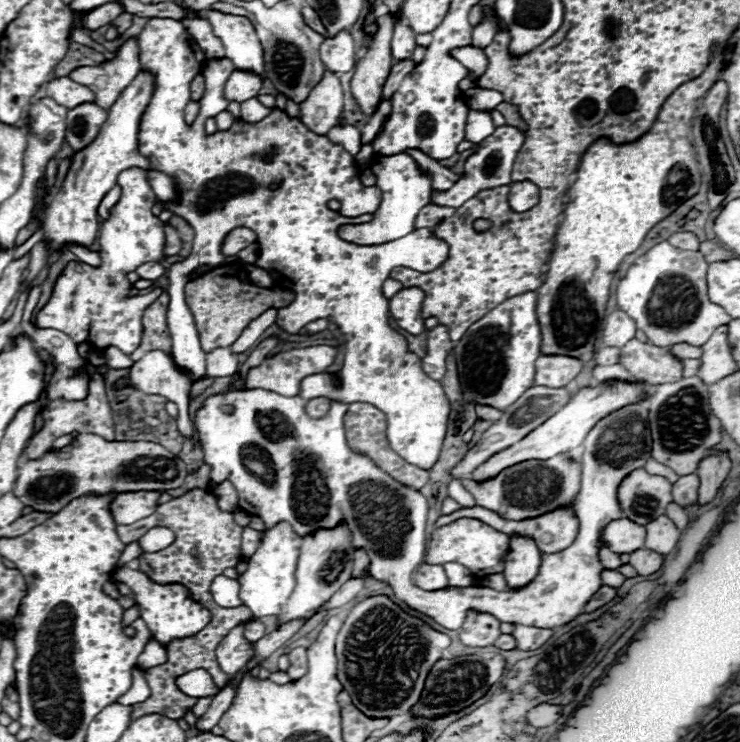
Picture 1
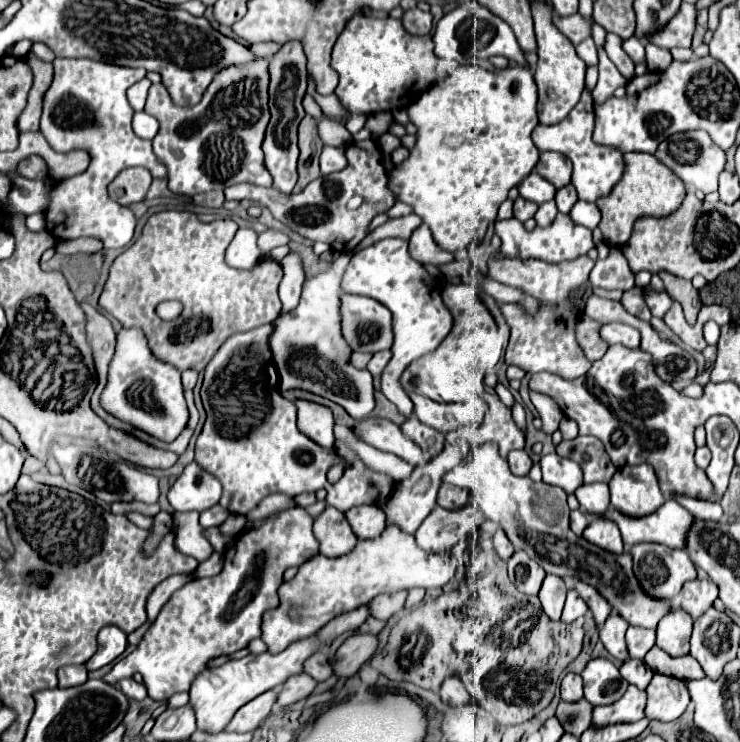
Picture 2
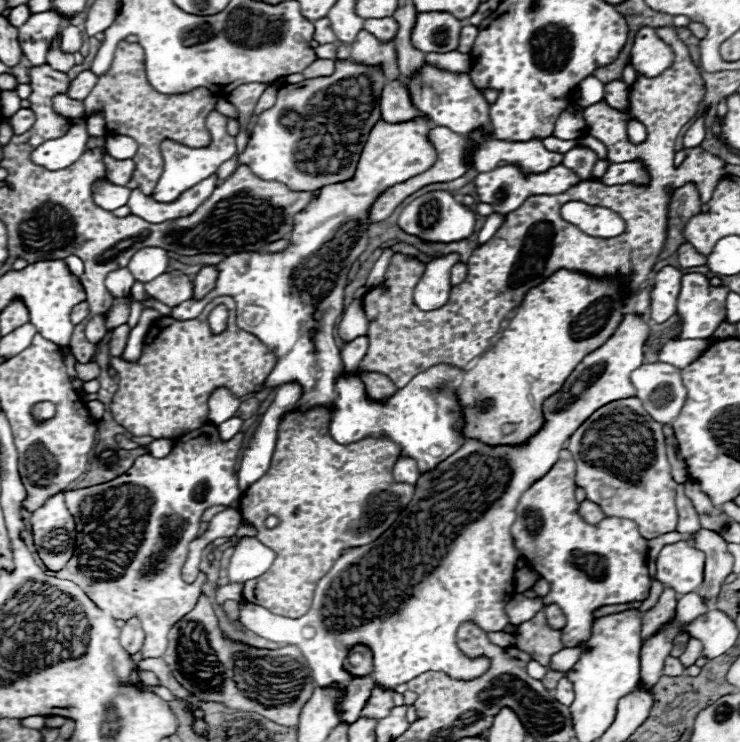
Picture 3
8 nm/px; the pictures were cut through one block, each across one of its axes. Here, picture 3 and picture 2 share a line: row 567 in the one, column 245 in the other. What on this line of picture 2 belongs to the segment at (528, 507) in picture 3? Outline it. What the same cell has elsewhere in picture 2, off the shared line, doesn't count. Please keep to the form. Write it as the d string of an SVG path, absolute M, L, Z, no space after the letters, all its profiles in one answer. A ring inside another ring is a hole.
M294 506L268 516L258 528L238 534L236 542L224 552L222 572L212 578L194 578L174 592L136 650L122 658L104 680L116 684L140 672L148 696L158 702L166 702L176 692L188 692L210 658L234 654L260 636L262 614L278 606L276 590L282 584L284 570L302 566L306 560L320 554L320 542L312 532L312 524L314 518L304 512L304 508Z

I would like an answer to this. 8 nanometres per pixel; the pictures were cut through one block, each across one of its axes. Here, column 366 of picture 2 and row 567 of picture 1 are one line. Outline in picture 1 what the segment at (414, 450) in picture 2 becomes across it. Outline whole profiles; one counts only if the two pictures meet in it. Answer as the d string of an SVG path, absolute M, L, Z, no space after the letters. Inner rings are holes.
M422 562L416 568L414 574L414 584L422 590L440 590L448 586L448 578L444 572L444 566L436 566L436 564L426 564Z

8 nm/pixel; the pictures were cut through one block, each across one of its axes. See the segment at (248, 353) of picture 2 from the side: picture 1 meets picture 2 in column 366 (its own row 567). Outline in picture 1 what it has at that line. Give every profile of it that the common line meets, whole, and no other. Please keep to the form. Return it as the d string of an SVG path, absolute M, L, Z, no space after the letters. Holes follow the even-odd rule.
M460 518L448 526L440 526L430 534L430 544L426 548L424 562L428 564L446 564L458 562L470 568L474 576L500 574L504 570L504 558L508 554L508 536L504 532L496 532L488 528L488 524L472 518Z

